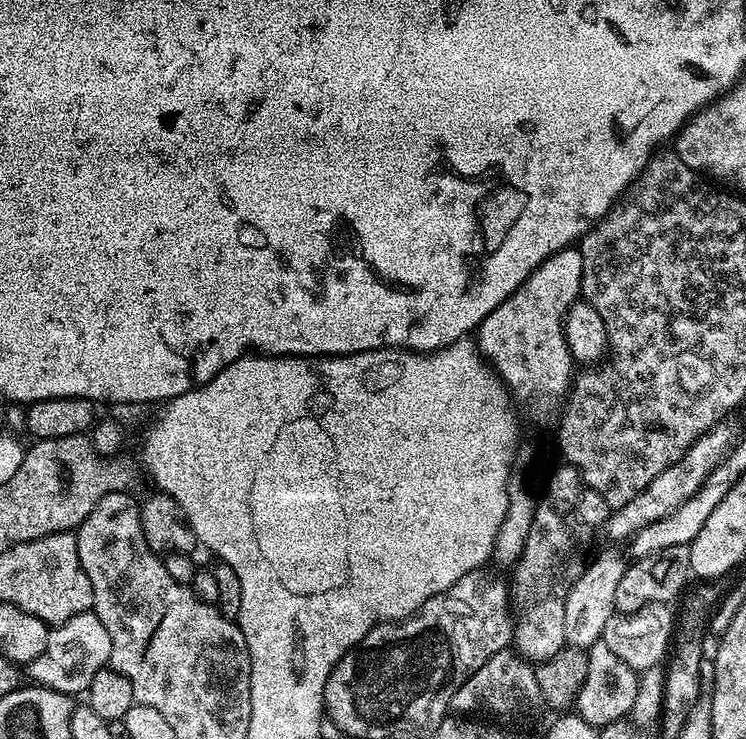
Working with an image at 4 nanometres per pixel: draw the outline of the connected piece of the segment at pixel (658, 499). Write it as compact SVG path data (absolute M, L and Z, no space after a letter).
M717 426L698 437L684 451L683 458L671 464L666 470L662 470L662 474L658 474L658 478L654 478L654 482L650 482L646 486L646 490L642 490L642 494L634 494L634 498L630 498L630 502L626 502L626 506L613 511L608 517L606 536L608 532L608 536L612 540L632 538L643 527L678 510L678 506L682 506L682 502L686 498L690 498L700 489L706 477L728 455L730 443L728 444L728 436L722 429L723 427Z

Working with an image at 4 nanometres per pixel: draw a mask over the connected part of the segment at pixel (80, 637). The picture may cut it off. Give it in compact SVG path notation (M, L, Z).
M89 610L78 614L74 618L70 618L65 624L53 627L48 633L48 641L46 642L46 650L42 650L42 654L38 654L38 658L34 658L26 666L26 676L28 676L33 685L41 688L53 688L56 692L67 692L69 694L87 693L90 682L94 678L94 674L98 674L98 670L109 667L108 659L110 658L110 634L106 634L106 626L102 626L102 622L97 618L95 611Z

